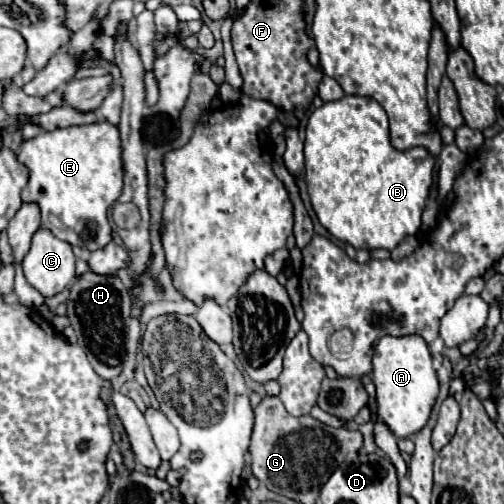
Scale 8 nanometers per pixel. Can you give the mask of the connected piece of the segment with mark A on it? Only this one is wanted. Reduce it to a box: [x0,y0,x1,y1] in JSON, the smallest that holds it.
[373,335,439,437]

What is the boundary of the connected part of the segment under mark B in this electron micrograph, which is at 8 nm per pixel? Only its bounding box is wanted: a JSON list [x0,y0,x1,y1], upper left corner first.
[304,95,435,249]

